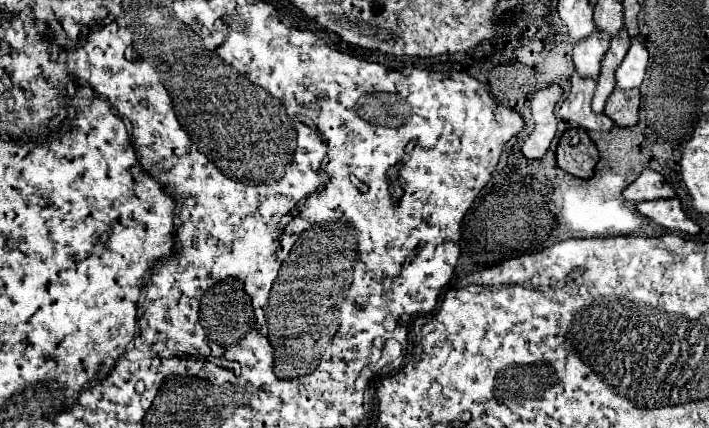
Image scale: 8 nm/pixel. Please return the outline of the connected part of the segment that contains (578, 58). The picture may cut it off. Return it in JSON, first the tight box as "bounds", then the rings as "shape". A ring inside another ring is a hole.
{"bounds":[574,30,610,78],"shape":[[[594,30],[588,38],[582,38],[574,46],[574,64],[580,76],[584,78],[598,78],[600,62],[610,46],[610,36],[604,30]]]}

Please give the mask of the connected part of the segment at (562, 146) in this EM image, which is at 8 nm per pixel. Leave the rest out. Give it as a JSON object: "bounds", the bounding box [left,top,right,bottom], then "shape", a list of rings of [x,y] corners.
{"bounds":[556,128,600,178],"shape":[[[568,128],[558,142],[556,158],[558,158],[558,166],[568,174],[578,178],[592,178],[594,166],[600,156],[596,144],[590,140],[590,136],[584,130]]]}

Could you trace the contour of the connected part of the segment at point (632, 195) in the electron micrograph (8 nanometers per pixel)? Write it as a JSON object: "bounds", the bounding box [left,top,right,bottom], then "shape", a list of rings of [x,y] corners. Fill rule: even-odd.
{"bounds":[624,168,676,202],"shape":[[[644,168],[642,174],[624,190],[624,198],[632,202],[640,200],[656,200],[656,198],[672,198],[676,196],[674,188],[652,168]]]}

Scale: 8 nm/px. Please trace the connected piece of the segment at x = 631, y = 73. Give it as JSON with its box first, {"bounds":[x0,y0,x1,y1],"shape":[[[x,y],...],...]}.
{"bounds":[616,36,648,88],"shape":[[[636,36],[632,38],[632,44],[626,52],[626,58],[616,70],[616,84],[620,88],[638,88],[644,80],[646,74],[646,64],[648,64],[648,50],[642,44],[642,40]]]}

